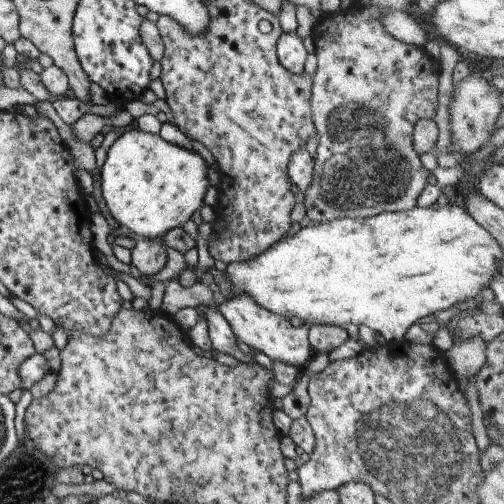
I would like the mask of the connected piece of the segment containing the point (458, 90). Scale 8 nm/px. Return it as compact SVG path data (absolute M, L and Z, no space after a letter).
M470 72L463 80L459 81L458 85L453 85L453 88L453 100L449 104L451 136L453 137L452 151L471 154L486 144L502 104L495 96L491 83L483 80L479 72Z

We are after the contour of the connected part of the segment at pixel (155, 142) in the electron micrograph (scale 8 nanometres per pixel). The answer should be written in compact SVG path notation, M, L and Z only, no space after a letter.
M137 128L120 134L107 150L106 158L99 169L101 196L107 210L121 227L125 226L140 238L157 238L173 227L181 227L191 218L194 210L203 206L203 194L207 190L208 165L195 151L171 144L158 134Z

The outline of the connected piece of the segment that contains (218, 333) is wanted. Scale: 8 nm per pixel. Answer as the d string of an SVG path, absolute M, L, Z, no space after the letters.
M199 304L200 312L206 322L208 337L215 351L235 357L238 362L245 364L255 363L254 359L246 353L241 353L235 346L236 336L229 323L218 311L218 307L207 307Z

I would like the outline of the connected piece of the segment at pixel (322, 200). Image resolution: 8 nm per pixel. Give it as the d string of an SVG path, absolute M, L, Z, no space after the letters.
M351 5L346 10L339 10L335 14L324 14L313 24L311 38L314 44L314 53L316 56L316 71L312 74L312 85L310 88L310 106L312 121L316 126L317 146L315 146L314 175L310 185L306 188L304 194L304 209L310 224L319 224L322 222L337 220L343 217L357 219L371 218L381 213L392 213L393 211L404 211L415 206L415 201L419 196L425 179L430 171L426 170L419 161L419 154L413 148L412 130L418 120L432 119L435 116L437 108L437 75L438 62L430 59L422 47L408 45L393 36L389 35L383 29L381 24L382 8L373 5Z

